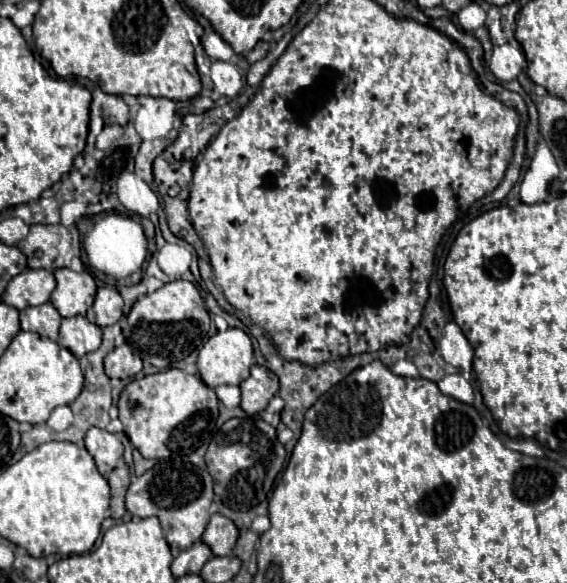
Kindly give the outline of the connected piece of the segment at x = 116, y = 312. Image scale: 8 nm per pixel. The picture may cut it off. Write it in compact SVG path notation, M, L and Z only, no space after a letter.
M101 286L97 290L95 304L87 310L87 318L93 324L105 328L105 326L115 324L121 316L123 316L123 298L121 298L121 294L113 286Z

